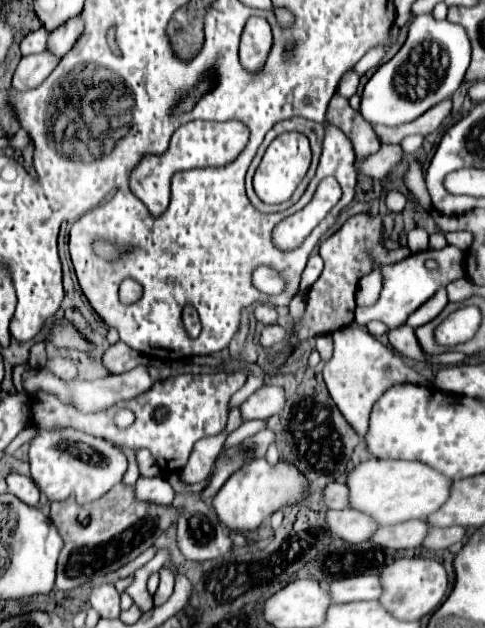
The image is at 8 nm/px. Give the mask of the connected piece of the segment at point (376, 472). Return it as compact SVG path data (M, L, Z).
M365 460L347 474L349 508L371 516L379 526L391 526L415 518L427 518L435 512L451 490L451 478L431 470L421 462L407 460Z

